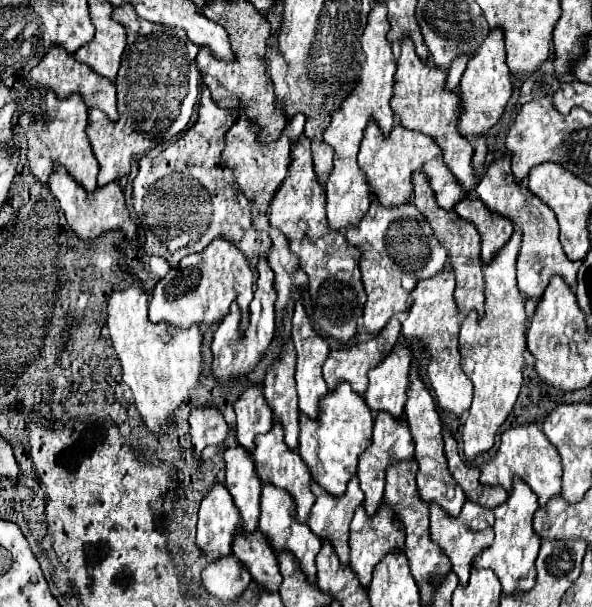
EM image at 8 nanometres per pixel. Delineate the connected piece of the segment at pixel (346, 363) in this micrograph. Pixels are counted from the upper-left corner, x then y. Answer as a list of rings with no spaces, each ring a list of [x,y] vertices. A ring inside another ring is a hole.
[[[390,318],[390,322],[386,324],[386,328],[376,338],[366,340],[366,342],[358,342],[358,344],[350,344],[346,348],[330,350],[328,360],[322,366],[328,390],[334,390],[340,382],[350,382],[352,388],[362,396],[366,392],[366,388],[368,388],[368,370],[372,366],[376,366],[376,362],[380,362],[384,358],[384,354],[388,354],[392,350],[392,346],[396,344],[398,336],[400,336],[400,322],[396,318]]]

